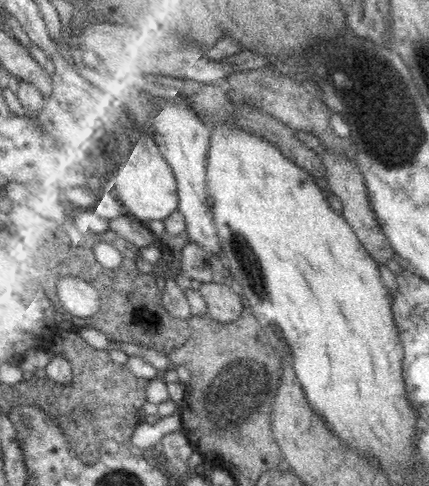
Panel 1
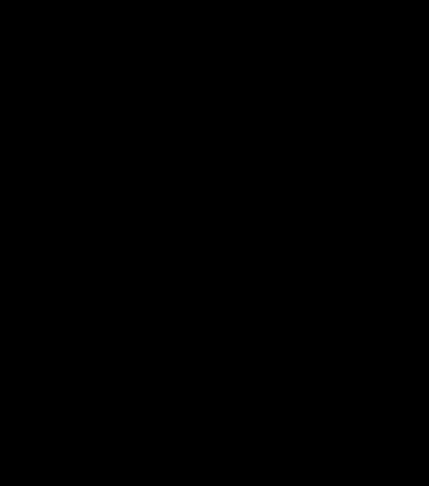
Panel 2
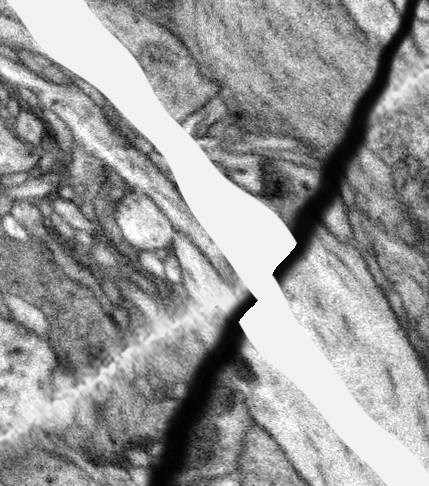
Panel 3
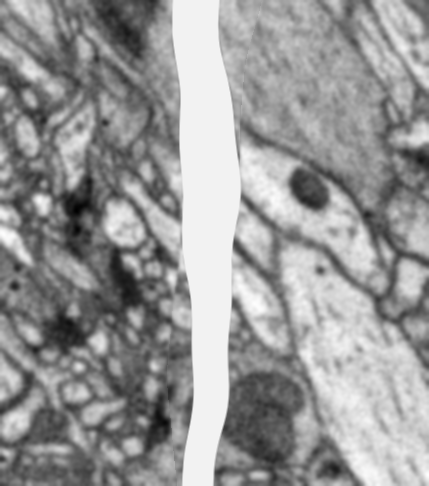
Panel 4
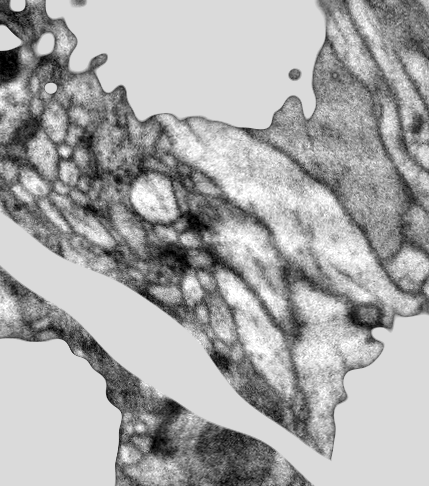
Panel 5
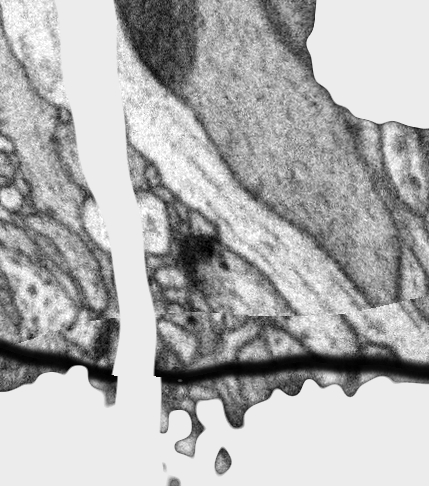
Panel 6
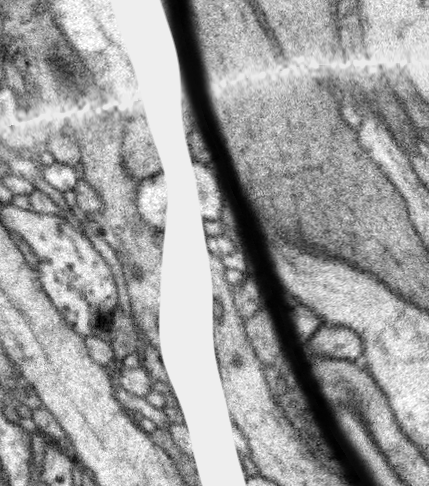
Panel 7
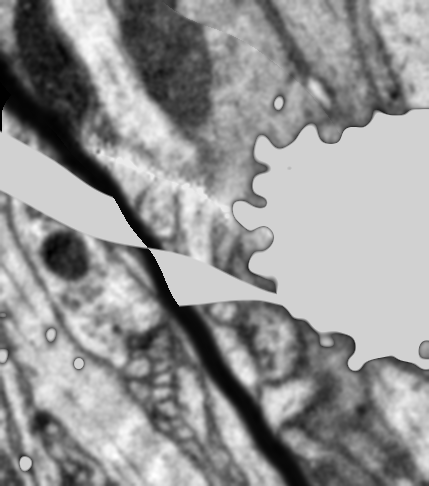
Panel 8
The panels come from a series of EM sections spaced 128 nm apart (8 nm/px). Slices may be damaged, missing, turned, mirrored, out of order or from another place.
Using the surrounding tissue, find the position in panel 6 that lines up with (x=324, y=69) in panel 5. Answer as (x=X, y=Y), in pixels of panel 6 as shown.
(x=304, y=89)

